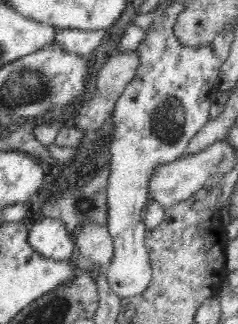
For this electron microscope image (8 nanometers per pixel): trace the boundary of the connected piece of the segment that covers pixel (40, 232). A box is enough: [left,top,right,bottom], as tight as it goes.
[27,217,75,261]

